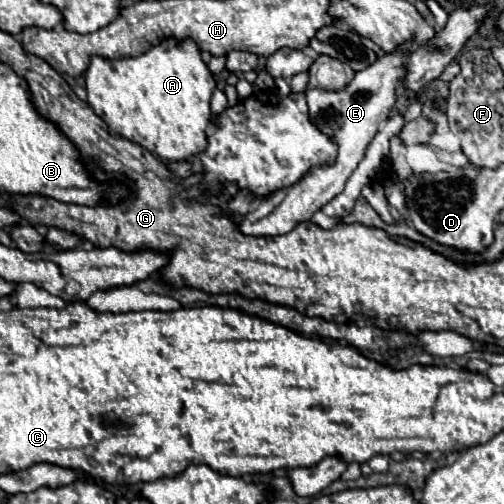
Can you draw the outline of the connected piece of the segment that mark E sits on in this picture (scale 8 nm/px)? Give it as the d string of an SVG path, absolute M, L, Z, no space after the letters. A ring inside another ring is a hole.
M412 43L398 47L394 53L386 53L378 57L370 69L356 73L356 77L346 85L344 91L322 91L322 89L308 89L308 115L310 121L322 131L332 133L332 139L338 145L336 161L332 165L318 165L308 169L308 173L294 185L282 187L272 193L256 211L248 213L240 223L240 231L254 237L276 237L294 229L296 223L308 221L314 211L334 199L338 193L344 191L346 179L362 161L366 147L372 143L374 135L378 133L380 123L390 115L390 109L396 101L396 89L402 87L404 79L404 59L406 53L412 49Z

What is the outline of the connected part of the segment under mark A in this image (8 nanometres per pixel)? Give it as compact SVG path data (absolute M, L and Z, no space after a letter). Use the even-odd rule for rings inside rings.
M166 39L166 45L160 43L150 51L128 59L92 57L84 77L88 103L94 113L108 125L108 131L112 135L124 137L166 161L186 161L194 155L200 155L208 147L206 127L210 123L210 99L216 83L206 63L200 59L200 51L190 39L184 39L180 43Z

